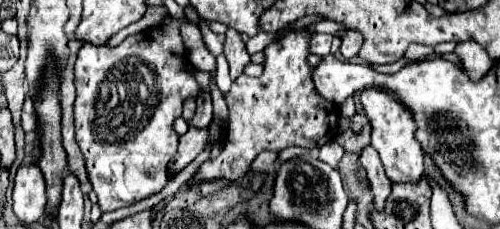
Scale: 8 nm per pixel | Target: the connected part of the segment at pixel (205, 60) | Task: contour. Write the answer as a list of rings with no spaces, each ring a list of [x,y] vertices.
[[[183,22],[181,24],[181,34],[183,34],[183,40],[185,40],[185,46],[189,50],[189,62],[199,68],[199,70],[207,70],[211,74],[217,72],[217,66],[215,66],[215,58],[209,54],[203,38],[201,38],[201,32],[197,26],[189,24],[189,22]]]

